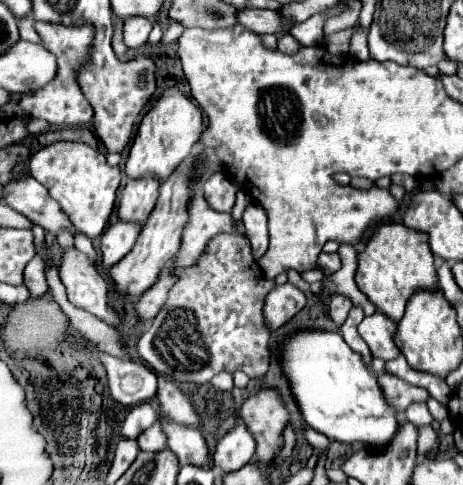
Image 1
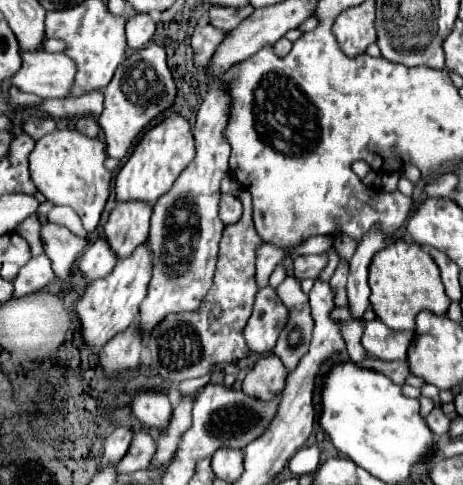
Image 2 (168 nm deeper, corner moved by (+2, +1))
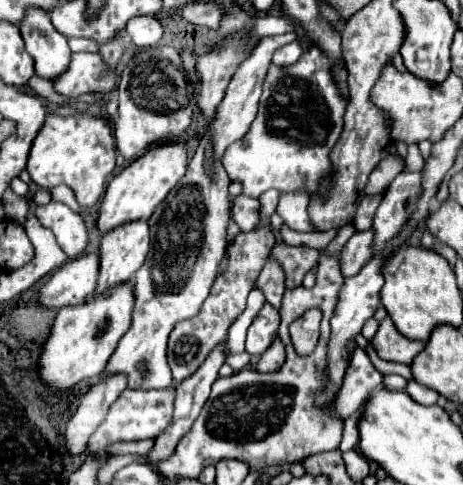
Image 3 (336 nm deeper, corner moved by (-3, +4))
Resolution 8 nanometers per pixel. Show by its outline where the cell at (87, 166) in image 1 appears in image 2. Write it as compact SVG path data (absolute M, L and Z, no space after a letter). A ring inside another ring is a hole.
M55 129L53 133L41 137L35 143L35 149L29 153L31 181L55 205L73 207L81 217L83 227L93 231L109 197L111 171L107 171L103 165L105 157L105 143L99 139L91 139L75 129Z

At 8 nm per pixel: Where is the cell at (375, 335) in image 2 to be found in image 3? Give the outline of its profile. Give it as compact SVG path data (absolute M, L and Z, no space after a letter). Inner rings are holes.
M384 318L380 322L380 328L370 342L382 360L402 364L412 364L412 358L424 348L424 342L402 336L390 318Z

